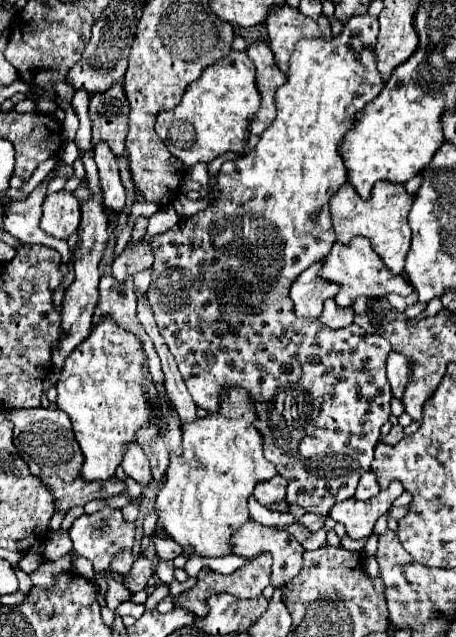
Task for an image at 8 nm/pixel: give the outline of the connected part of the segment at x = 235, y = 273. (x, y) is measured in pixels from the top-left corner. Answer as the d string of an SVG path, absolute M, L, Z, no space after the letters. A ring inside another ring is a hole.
M355 16L351 18L351 22L347 22L347 26L343 26L343 32L331 40L301 40L299 46L295 48L295 54L291 56L291 62L289 62L289 72L287 72L287 82L277 90L275 94L275 100L277 100L277 116L273 120L273 124L263 132L259 144L255 146L253 152L245 154L241 160L231 160L231 162L225 162L219 170L219 176L217 176L217 184L219 184L219 198L209 204L205 210L197 212L195 216L187 218L187 220L179 220L173 228L169 228L167 232L159 232L155 236L149 236L149 248L153 252L153 280L151 280L151 290L147 290L147 298L149 298L149 304L153 308L153 316L155 316L155 322L159 326L159 332L161 336L165 338L167 346L169 346L169 352L173 354L177 366L179 366L179 372L195 400L195 404L207 412L217 412L219 410L219 404L221 404L221 394L223 394L223 388L245 388L249 390L251 394L251 402L255 406L255 428L261 432L263 436L263 448L265 448L265 458L269 462L275 464L277 472L287 478L287 502L289 504L299 504L305 508L305 512L317 512L317 514L323 514L327 516L329 514L329 508L341 500L347 500L355 494L355 488L357 488L357 482L361 478L363 472L367 472L371 468L371 460L373 460L373 448L379 440L379 430L381 426L389 420L389 402L393 398L391 394L391 386L389 386L389 380L387 380L387 374L385 374L385 364L387 364L387 356L389 352L393 350L391 348L391 342L387 342L381 334L369 334L365 332L361 326L357 324L351 324L351 326L345 326L345 328L339 328L339 330L333 330L329 326L323 326L319 318L299 318L295 314L295 308L291 304L291 298L289 298L289 288L291 288L291 282L307 268L311 266L313 262L317 260L323 260L333 244L337 242L337 234L333 232L333 222L331 222L331 210L329 210L329 200L331 196L339 190L339 186L343 182L347 182L347 168L343 164L343 158L339 154L339 144L343 142L343 136L347 134L347 130L351 130L351 126L355 126L357 122L357 114L383 90L385 82L377 70L377 58L375 58L375 44L377 44L377 34L379 34L379 24L377 24L377 18L373 16ZM233 280L243 280L251 290L247 292L245 298L239 298L237 300L237 306L241 306L245 312L249 314L243 314L243 322L237 324L233 330L229 328L229 324L225 322L223 318L223 310L221 310L221 298L225 292L229 290L235 290L235 286L229 286L225 282L233 282ZM263 406L269 406L269 408L279 408L285 418L299 418L299 446L295 446L295 454L287 454L287 450L283 450L283 446L275 446L275 434L271 434L271 426L267 426L267 414L263 414Z

